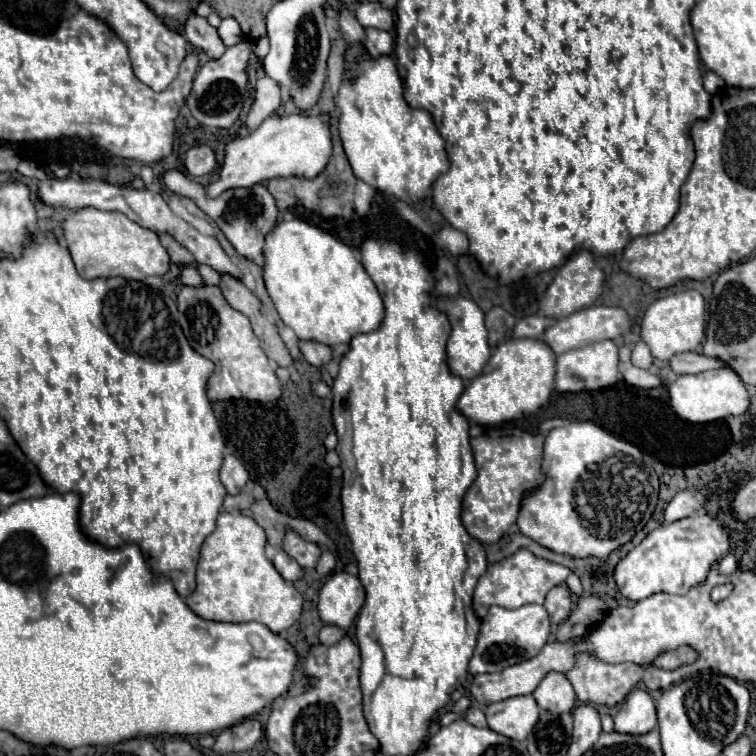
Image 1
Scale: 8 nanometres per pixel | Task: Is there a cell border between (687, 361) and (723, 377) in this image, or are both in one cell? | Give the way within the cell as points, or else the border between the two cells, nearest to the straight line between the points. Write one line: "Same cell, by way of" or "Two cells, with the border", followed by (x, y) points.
Two cells, with the border (674, 376), (683, 376), (684, 374), (699, 374), (700, 372), (705, 372), (706, 370), (715, 370), (718, 368), (727, 367)

